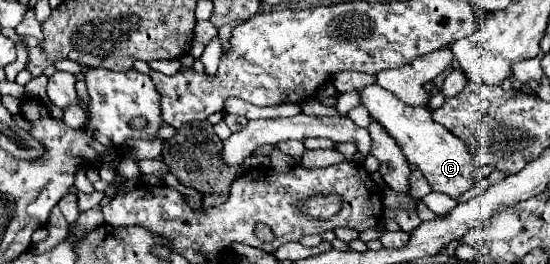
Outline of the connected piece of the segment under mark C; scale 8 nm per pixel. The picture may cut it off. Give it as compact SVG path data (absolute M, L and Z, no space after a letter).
M378 83L374 85L368 85L364 89L358 91L360 93L360 105L364 105L370 113L370 117L380 123L382 127L386 127L386 133L396 141L396 145L402 149L402 153L408 157L408 163L416 165L422 175L426 177L426 181L430 183L430 187L438 193L446 193L450 195L452 199L456 199L460 193L464 193L466 189L472 187L474 183L474 177L472 173L476 171L474 163L472 163L472 155L466 151L466 143L462 143L462 139L458 139L456 135L452 135L444 125L438 125L434 119L432 119L432 113L426 109L426 107L414 107L414 105L406 105L402 101L398 101L398 97L394 97L388 89L382 89Z

